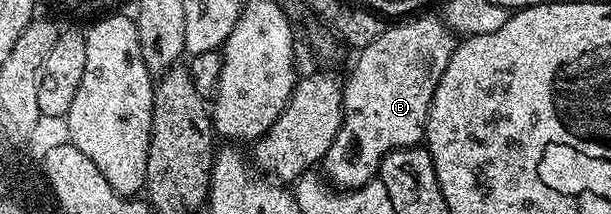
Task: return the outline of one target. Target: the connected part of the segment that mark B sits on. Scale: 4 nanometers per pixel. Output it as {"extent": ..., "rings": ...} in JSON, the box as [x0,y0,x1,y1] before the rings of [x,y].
{"extent":[321,17,457,192],"rings":[[[412,17],[410,20],[403,20],[400,26],[388,25],[381,32],[381,36],[377,36],[377,40],[373,40],[373,44],[369,44],[365,49],[358,51],[357,57],[359,59],[355,62],[355,67],[351,70],[351,75],[345,78],[346,85],[343,89],[343,122],[340,125],[340,130],[336,134],[336,138],[332,142],[332,146],[321,161],[321,170],[325,175],[326,181],[330,183],[334,189],[342,192],[345,190],[360,190],[365,183],[372,181],[379,173],[379,165],[381,160],[389,152],[394,150],[400,150],[406,146],[417,146],[424,141],[427,133],[427,117],[429,116],[429,108],[431,107],[431,101],[433,100],[433,92],[437,88],[437,84],[441,80],[441,76],[445,72],[445,68],[449,64],[449,60],[453,56],[457,45],[456,35],[453,33],[450,26],[447,25],[446,21],[440,20],[439,22],[435,18],[415,18]]]}

